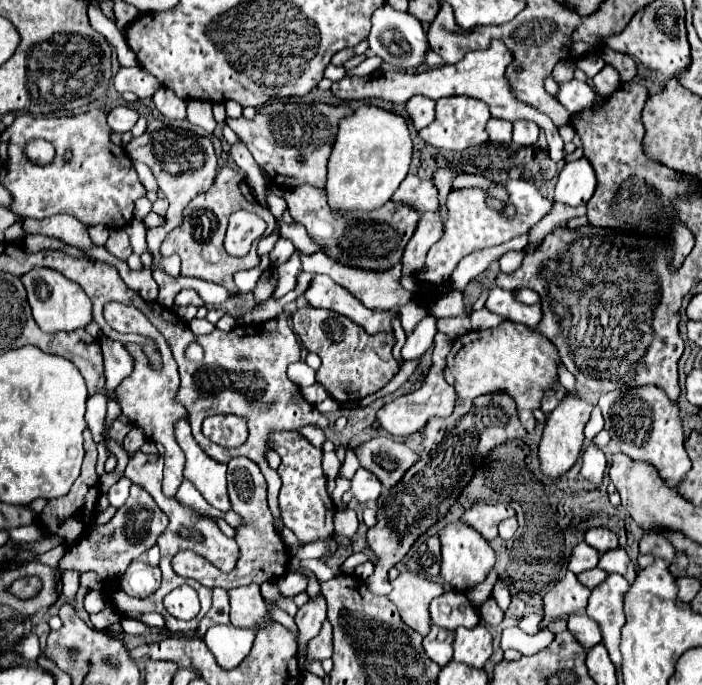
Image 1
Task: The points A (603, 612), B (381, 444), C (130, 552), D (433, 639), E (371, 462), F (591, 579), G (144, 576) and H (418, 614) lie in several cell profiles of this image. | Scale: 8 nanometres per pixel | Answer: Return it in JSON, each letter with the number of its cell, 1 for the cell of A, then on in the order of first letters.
{"A":1,"B":2,"C":3,"D":4,"E":2,"F":5,"G":6,"H":7}

